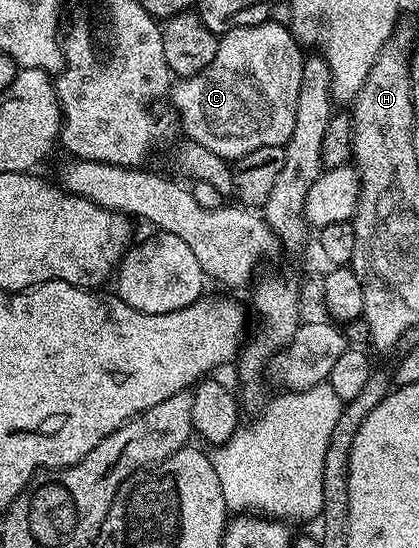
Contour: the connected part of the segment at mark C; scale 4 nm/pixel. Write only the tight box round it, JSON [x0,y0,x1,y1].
[168,19,304,159]

